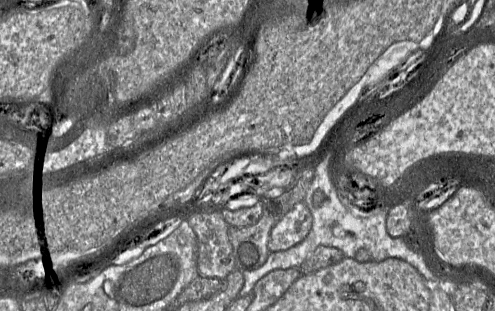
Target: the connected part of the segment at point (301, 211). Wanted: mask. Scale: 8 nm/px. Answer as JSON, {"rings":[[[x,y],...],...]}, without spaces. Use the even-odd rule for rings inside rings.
{"rings":[[[304,201],[298,202],[271,230],[268,242],[270,253],[287,250],[302,242],[311,230],[312,220]]]}

